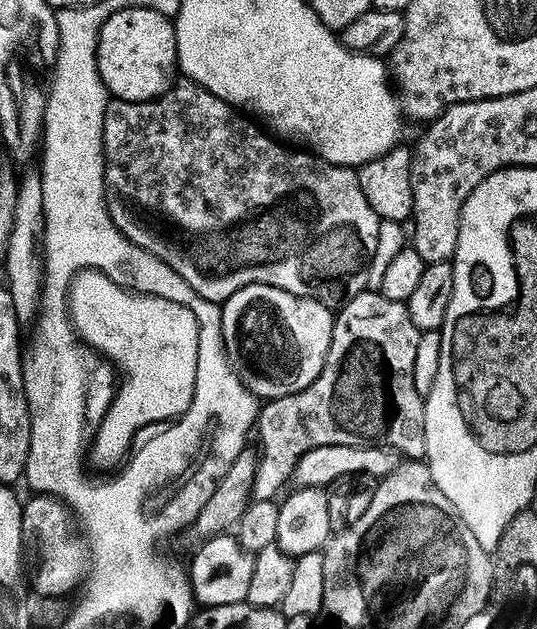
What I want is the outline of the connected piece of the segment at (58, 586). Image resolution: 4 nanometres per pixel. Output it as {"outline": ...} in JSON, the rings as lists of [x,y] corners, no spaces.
{"outline":[[[36,493],[31,497],[33,499],[23,500],[18,524],[18,539],[22,544],[22,555],[30,568],[31,590],[33,587],[32,591],[37,596],[67,596],[76,586],[77,590],[85,582],[90,570],[90,552],[85,540],[78,534],[77,524],[69,508],[60,507],[59,498],[43,493]]]}

